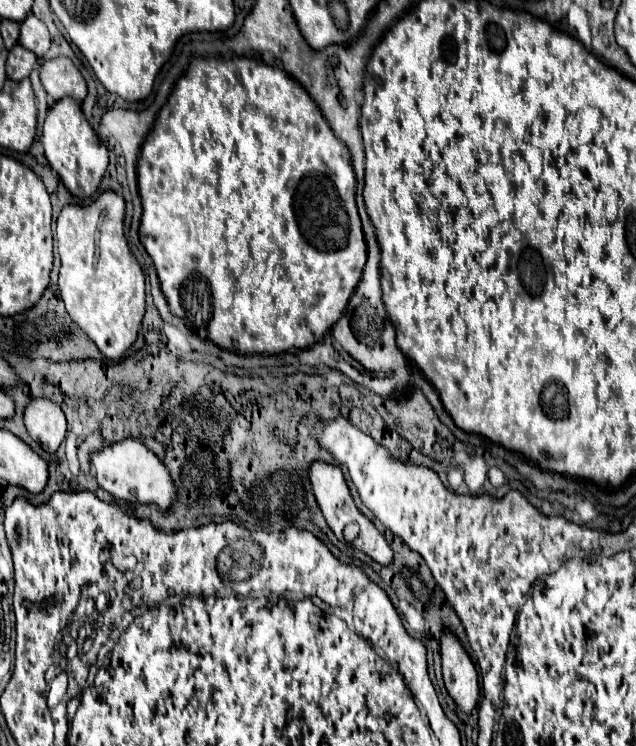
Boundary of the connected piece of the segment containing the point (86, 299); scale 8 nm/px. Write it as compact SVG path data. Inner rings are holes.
M106 190L88 206L64 206L56 220L56 240L62 264L58 289L66 312L96 342L100 352L112 360L120 358L134 344L144 318L144 274L124 236L124 213L123 198L112 190Z

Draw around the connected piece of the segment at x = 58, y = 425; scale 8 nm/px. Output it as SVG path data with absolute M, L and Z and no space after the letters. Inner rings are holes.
M36 398L24 410L24 424L32 436L32 440L44 444L52 454L58 450L66 436L66 418L58 404Z

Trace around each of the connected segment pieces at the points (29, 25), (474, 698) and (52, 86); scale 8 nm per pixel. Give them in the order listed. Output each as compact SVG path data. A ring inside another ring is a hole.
M30 14L22 24L20 24L20 46L32 50L38 58L44 56L50 48L50 34L34 14Z
M442 628L440 634L440 658L442 658L442 676L448 694L460 706L462 712L472 712L480 700L480 686L476 668L466 654L460 640L448 630Z
M58 56L58 58L42 64L40 80L44 84L44 90L54 100L70 96L76 102L82 102L88 94L88 88L86 88L86 82L84 82L80 70L66 56Z

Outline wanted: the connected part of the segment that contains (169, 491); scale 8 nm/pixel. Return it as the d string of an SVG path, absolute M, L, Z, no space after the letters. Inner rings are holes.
M126 438L122 442L116 442L116 444L102 448L100 452L92 454L92 464L96 468L96 478L98 478L100 488L110 492L114 498L130 500L130 502L134 500L134 502L140 502L140 504L154 504L162 512L168 512L168 510L174 508L176 488L174 488L170 470L140 440Z

